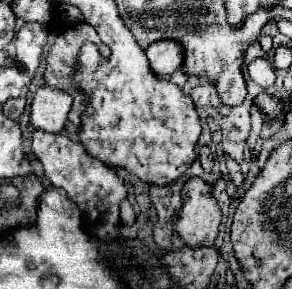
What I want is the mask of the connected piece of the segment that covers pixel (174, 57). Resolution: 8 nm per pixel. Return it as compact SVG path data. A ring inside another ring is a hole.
M173 40L155 42L147 50L147 58L151 62L151 70L159 76L167 76L175 72L183 64L183 46Z

